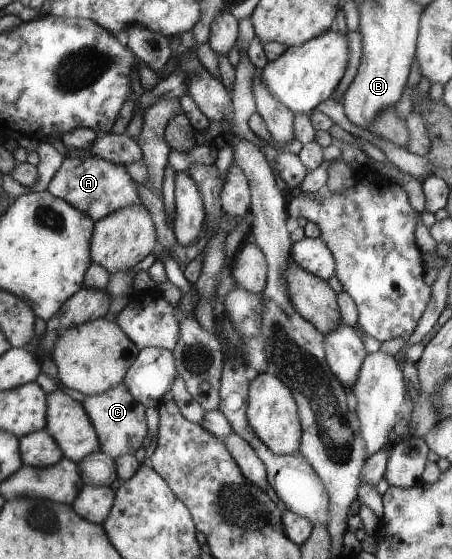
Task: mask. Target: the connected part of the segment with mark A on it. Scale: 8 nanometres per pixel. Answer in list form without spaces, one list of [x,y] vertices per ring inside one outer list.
[[[65,156],[61,167],[49,181],[46,190],[53,196],[64,199],[65,203],[72,204],[77,211],[85,213],[96,223],[112,214],[113,211],[120,210],[121,207],[140,203],[135,184],[123,165],[117,165],[95,156],[84,159]]]

